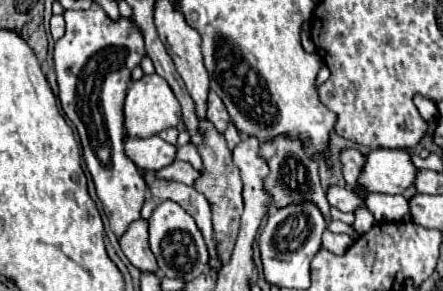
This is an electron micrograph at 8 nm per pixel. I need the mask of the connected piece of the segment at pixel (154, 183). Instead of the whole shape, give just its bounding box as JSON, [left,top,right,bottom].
[145,172,221,272]

